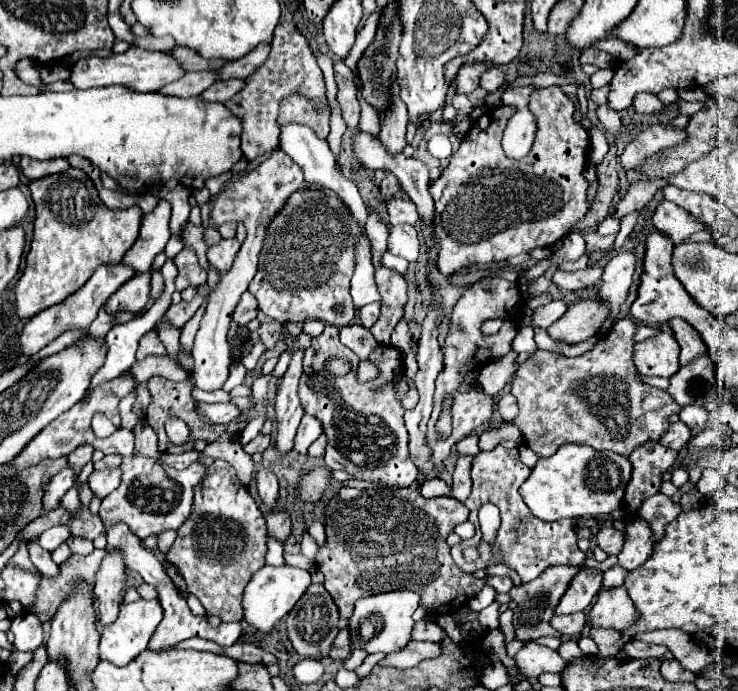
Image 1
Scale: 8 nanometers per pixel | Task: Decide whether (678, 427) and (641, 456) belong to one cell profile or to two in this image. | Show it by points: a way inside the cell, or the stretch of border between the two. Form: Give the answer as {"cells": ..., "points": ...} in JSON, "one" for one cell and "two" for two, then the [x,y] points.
{"cells":"two","points":[[658,441],[658,445],[663,445],[665,446],[665,448],[670,448],[671,450],[678,451]]}

